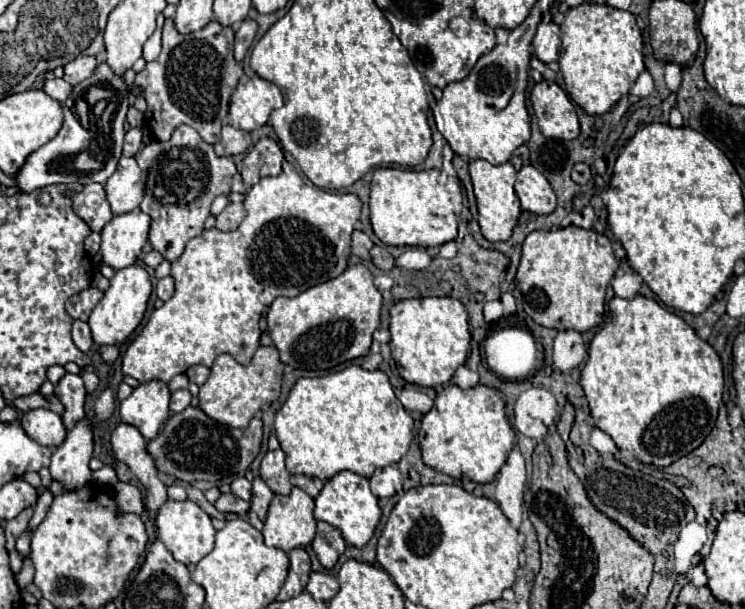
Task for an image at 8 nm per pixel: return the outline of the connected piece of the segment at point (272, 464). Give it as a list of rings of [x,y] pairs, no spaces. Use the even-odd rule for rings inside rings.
[[[281,449],[277,451],[269,451],[263,461],[261,461],[261,479],[269,485],[269,489],[273,493],[279,495],[289,495],[289,491],[293,489],[291,485],[291,475],[285,469],[285,453]]]

